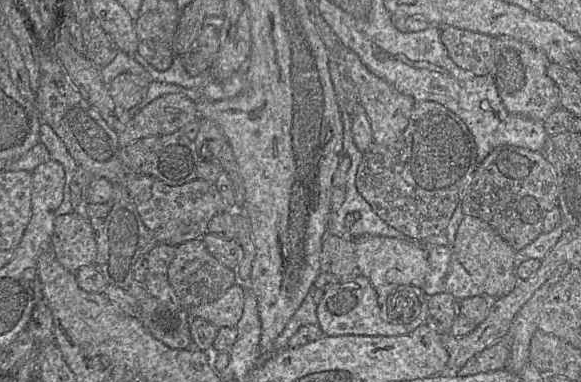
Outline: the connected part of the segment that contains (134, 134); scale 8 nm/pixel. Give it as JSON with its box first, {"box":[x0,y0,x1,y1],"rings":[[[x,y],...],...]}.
{"box":[118,93,199,148],"rings":[[[169,93],[162,95],[134,115],[125,130],[118,134],[120,148],[145,137],[162,136],[181,130],[188,123],[199,118],[195,102],[183,94]]]}

